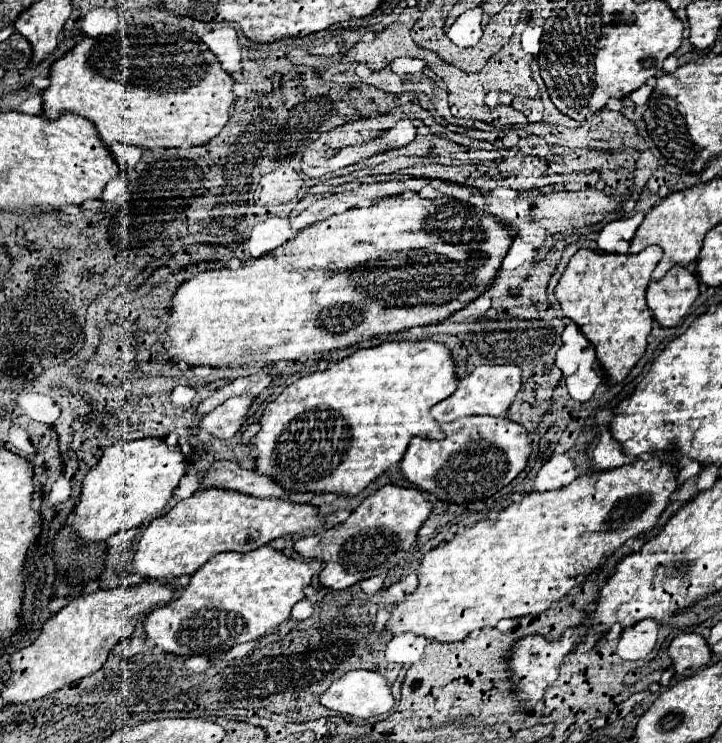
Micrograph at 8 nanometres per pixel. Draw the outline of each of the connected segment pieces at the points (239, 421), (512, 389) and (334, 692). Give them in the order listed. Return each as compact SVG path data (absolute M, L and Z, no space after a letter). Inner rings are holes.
M234 396L228 402L224 402L222 406L218 406L214 412L206 414L202 418L202 426L200 430L206 430L208 434L228 440L232 438L244 424L244 420L248 418L248 410L252 406L256 396Z
M478 366L468 378L458 382L458 390L452 396L448 396L446 400L442 400L432 408L432 416L440 424L474 414L506 416L520 386L522 386L522 376L518 366Z
M352 670L320 696L320 704L346 716L368 720L380 716L394 706L394 698L386 678L370 670Z

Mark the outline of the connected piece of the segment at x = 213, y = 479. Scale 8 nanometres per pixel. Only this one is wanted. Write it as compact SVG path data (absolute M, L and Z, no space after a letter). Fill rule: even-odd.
M216 462L206 474L200 488L226 488L258 498L280 498L290 494L272 480L272 476L242 468L238 462Z

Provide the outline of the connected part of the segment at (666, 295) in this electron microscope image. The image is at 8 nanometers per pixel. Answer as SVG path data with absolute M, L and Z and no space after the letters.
M674 266L662 280L652 282L648 286L646 302L648 302L648 308L652 310L652 318L660 326L674 328L680 322L680 318L690 310L690 306L694 304L694 300L698 298L698 294L700 294L700 284L698 284L694 272L690 272L688 268L682 268L682 266Z

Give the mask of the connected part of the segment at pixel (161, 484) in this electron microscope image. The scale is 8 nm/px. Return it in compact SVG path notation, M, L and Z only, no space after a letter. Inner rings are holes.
M156 436L116 442L108 448L104 448L100 462L84 478L82 496L76 506L76 516L74 516L72 528L78 534L80 542L102 542L120 530L142 526L146 518L160 516L164 506L172 498L174 488L180 484L180 478L188 472L190 462L192 462L192 456L184 454L180 450L180 446L168 446L164 442L164 438L156 438Z

